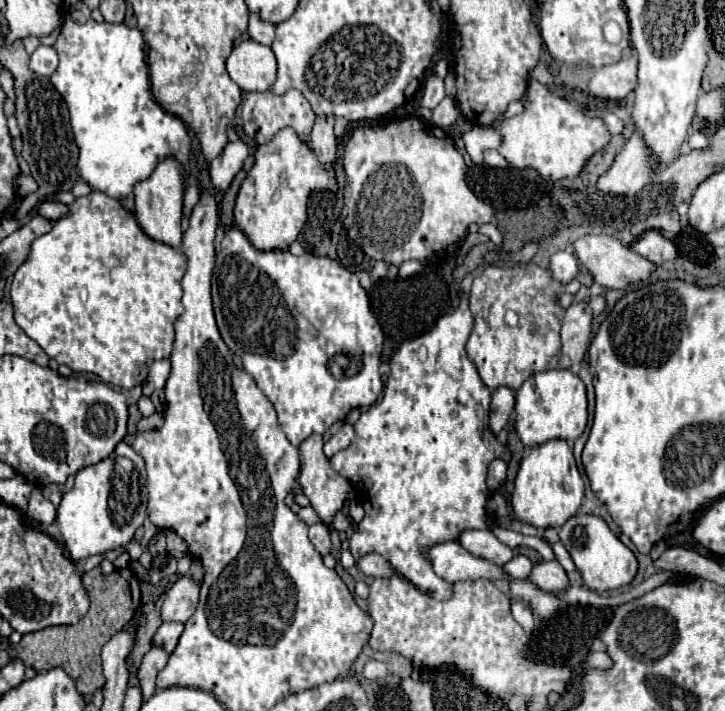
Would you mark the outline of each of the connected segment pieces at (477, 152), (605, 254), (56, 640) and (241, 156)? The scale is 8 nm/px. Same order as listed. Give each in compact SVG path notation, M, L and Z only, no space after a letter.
M475 125L471 131L463 133L463 141L473 163L483 163L483 153L499 147L499 131L495 127Z
M585 235L575 241L575 251L579 261L591 271L595 281L605 289L625 289L631 283L647 279L657 269L655 263L637 255L635 251L621 245L615 237L609 237L609 235Z
M97 567L93 569L93 573L95 577L89 577L89 573L83 573L81 577L91 605L87 615L77 625L59 625L27 633L19 643L13 645L17 657L35 671L49 671L55 667L63 669L75 681L81 695L93 695L105 685L105 677L101 671L101 649L107 643L107 637L111 637L115 629L121 629L125 623L129 623L141 605L139 581L131 569L117 569L111 575L103 577Z
M243 141L227 143L223 153L211 161L209 175L211 175L213 187L219 189L219 191L227 191L233 177L241 171L243 161L247 159L247 155L249 155L249 149Z

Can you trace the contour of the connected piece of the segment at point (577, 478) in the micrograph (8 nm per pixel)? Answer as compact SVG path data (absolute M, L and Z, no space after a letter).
M551 439L543 445L529 449L529 453L523 457L511 493L511 507L517 519L523 523L543 529L561 527L577 513L583 499L583 491L585 483L577 471L571 447L563 439Z

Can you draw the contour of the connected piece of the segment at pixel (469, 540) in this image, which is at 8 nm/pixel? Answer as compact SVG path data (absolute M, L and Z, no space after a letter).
M465 529L459 533L457 543L473 557L481 557L497 565L503 565L513 557L513 551L505 543L501 543L489 529Z

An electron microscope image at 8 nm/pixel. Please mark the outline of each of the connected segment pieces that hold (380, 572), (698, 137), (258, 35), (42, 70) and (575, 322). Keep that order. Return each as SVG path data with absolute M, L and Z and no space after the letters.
M369 553L367 557L359 559L357 565L359 565L361 571L363 571L365 575L369 575L369 577L389 577L389 575L393 575L391 563L389 563L385 557L377 555L377 553Z
M695 131L695 133L691 133L689 135L689 139L687 139L687 145L689 145L689 149L703 149L703 147L707 147L707 135L705 133L701 133L701 131Z
M251 15L249 17L249 27L247 27L247 33L253 41L261 43L261 45L271 45L273 39L275 39L275 27L267 21L261 21L259 17Z
M39 45L35 49L35 53L31 55L31 71L35 71L37 75L49 77L55 69L57 69L57 51L53 47L47 45Z
M577 301L565 311L565 319L561 327L563 349L559 357L559 367L569 369L571 365L583 361L583 355L591 339L591 321L593 321L593 313L587 301Z

